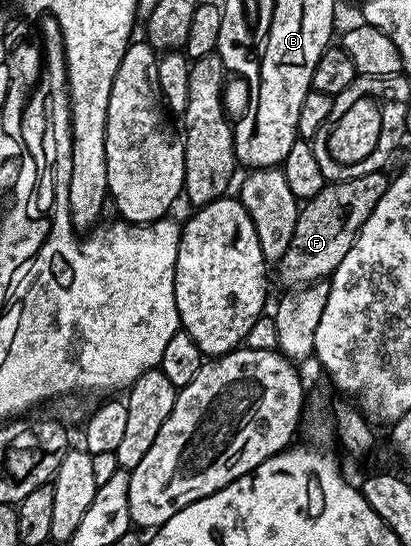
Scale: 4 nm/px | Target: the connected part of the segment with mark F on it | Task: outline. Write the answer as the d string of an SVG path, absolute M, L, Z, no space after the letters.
M375 170L366 176L328 182L318 196L307 199L301 205L300 215L294 224L294 236L290 236L290 248L286 248L286 256L282 256L278 263L284 288L299 288L311 282L331 279L338 264L342 264L342 256L350 252L362 224L366 224L378 200L382 200L390 181L389 175L386 175Z

